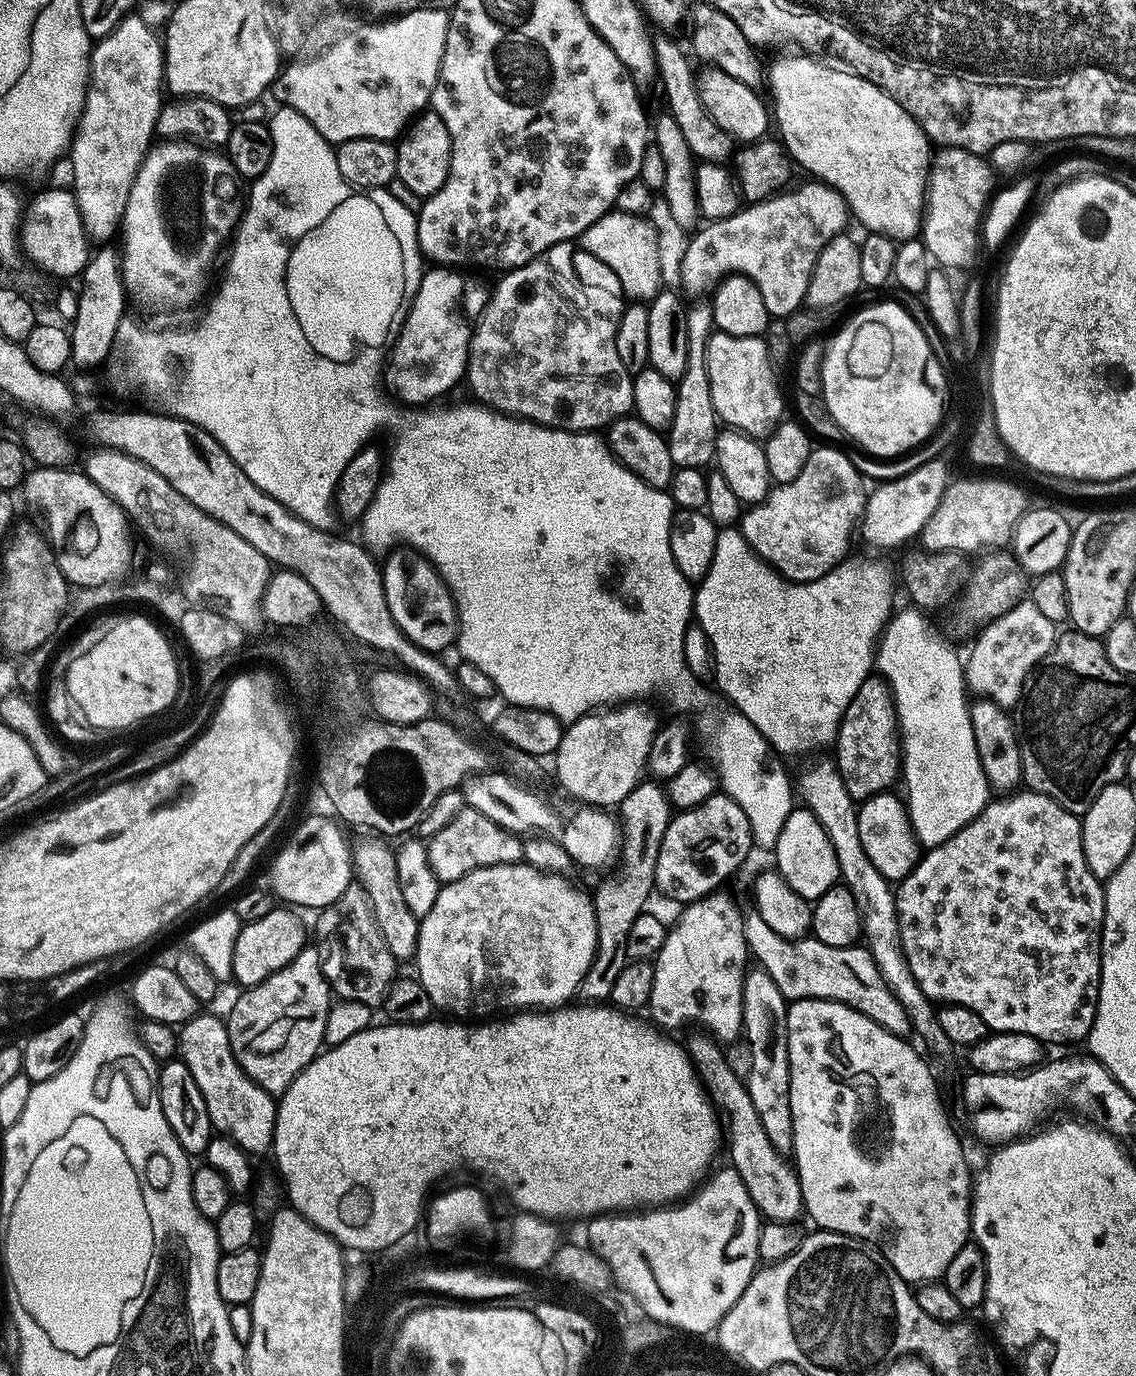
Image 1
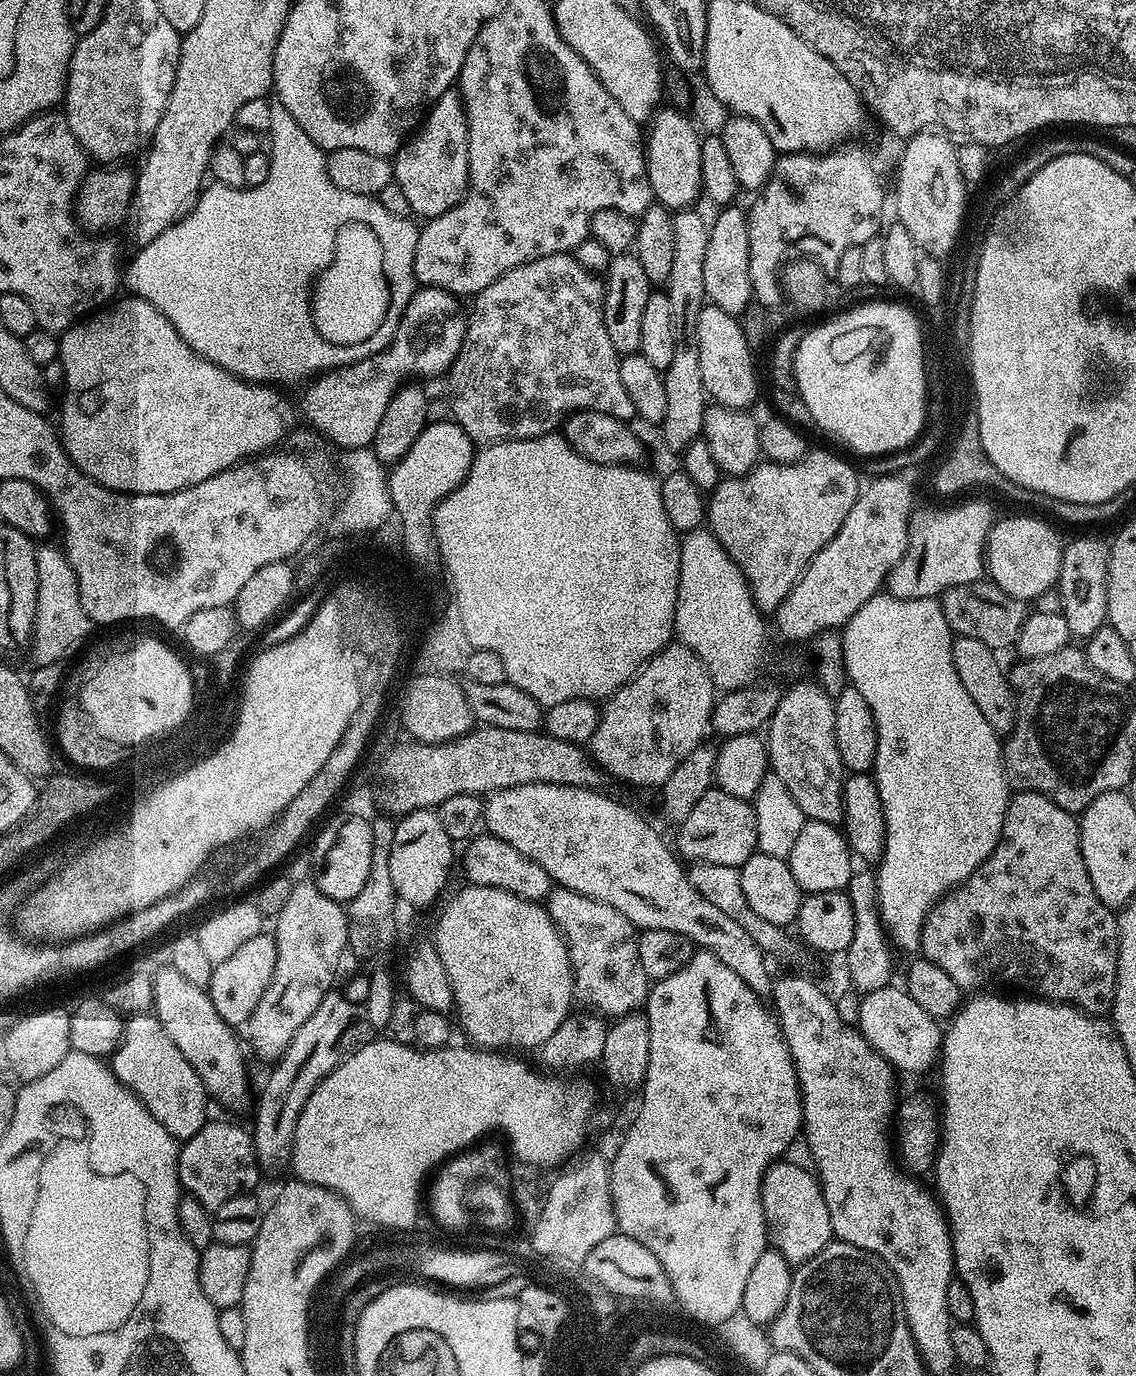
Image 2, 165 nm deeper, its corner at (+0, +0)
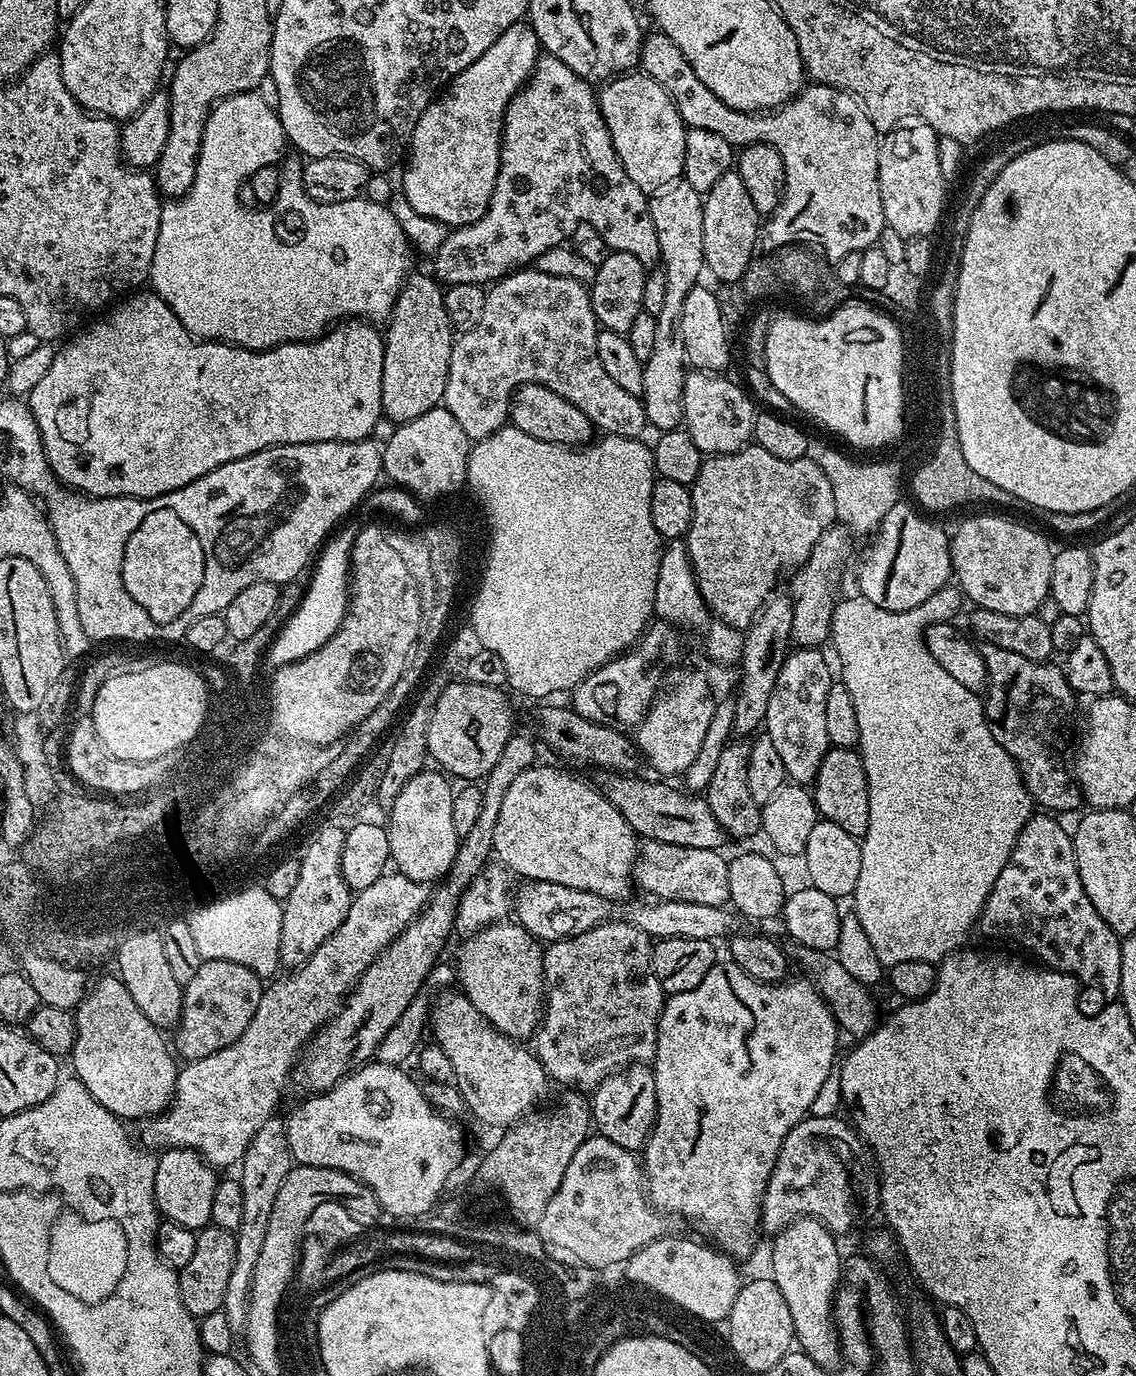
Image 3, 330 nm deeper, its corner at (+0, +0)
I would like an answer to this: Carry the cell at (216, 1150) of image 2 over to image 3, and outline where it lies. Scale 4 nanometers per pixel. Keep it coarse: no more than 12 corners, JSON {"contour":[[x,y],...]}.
{"contour":[[189,1148],[165,1149],[159,1215],[195,1232],[211,1223],[217,1171]]}

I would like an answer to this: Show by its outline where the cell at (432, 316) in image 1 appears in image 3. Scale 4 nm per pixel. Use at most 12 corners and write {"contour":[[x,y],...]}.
{"contour":[[157,292],[26,396],[52,472],[148,500],[280,444],[367,440],[345,319],[252,352]]}

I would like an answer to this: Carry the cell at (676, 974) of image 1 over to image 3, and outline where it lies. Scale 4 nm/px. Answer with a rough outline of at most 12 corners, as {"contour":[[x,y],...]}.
{"contour":[[718,962],[658,1022],[648,1198],[751,1254],[842,1032]]}

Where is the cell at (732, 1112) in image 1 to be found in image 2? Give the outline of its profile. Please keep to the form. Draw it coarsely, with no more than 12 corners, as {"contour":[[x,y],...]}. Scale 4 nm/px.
{"contour":[[786,1161],[764,1172],[771,1247],[799,1266],[833,1235],[819,1179]]}

